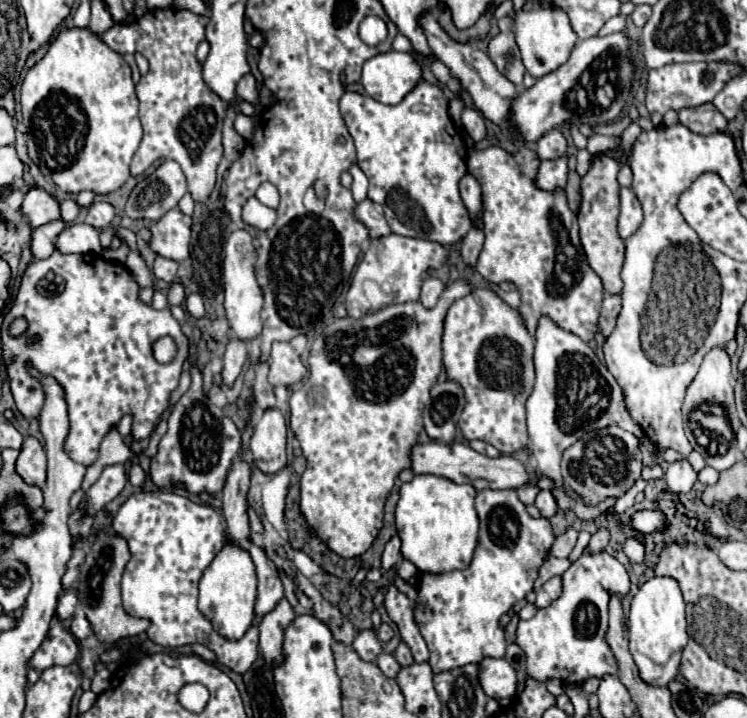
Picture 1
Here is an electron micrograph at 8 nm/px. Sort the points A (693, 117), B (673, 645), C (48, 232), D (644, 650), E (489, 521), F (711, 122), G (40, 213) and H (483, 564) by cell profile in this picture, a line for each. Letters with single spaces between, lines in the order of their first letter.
A F
B D
C
E H
G

